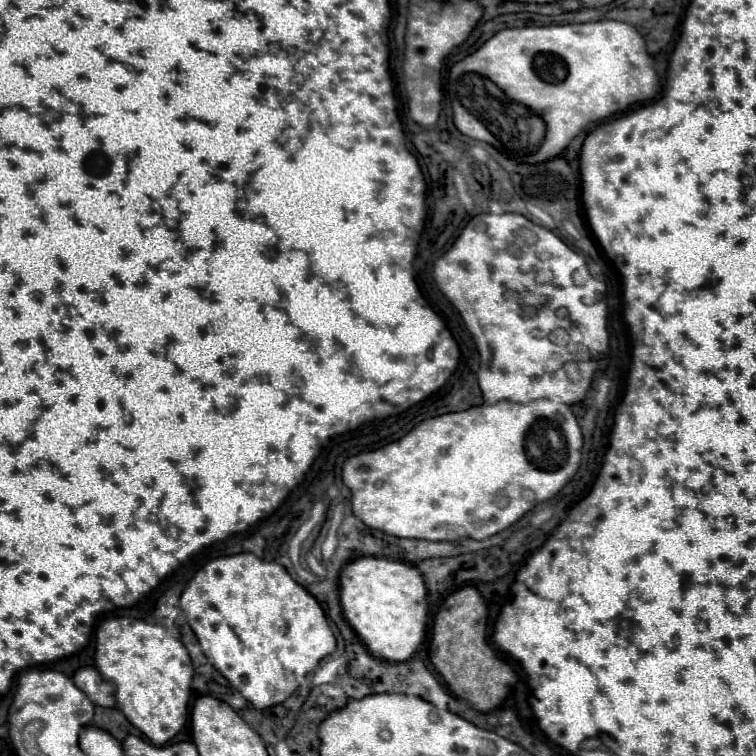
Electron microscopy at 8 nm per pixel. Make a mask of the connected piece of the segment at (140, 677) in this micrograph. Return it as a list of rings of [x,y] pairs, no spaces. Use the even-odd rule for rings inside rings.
[[[108,618],[100,624],[96,632],[95,662],[92,668],[98,668],[102,678],[114,686],[114,696],[118,708],[124,716],[156,746],[164,746],[170,742],[186,724],[188,718],[188,700],[190,700],[190,684],[192,684],[192,660],[188,650],[180,640],[168,634],[166,628],[158,624],[148,624],[136,618]]]

